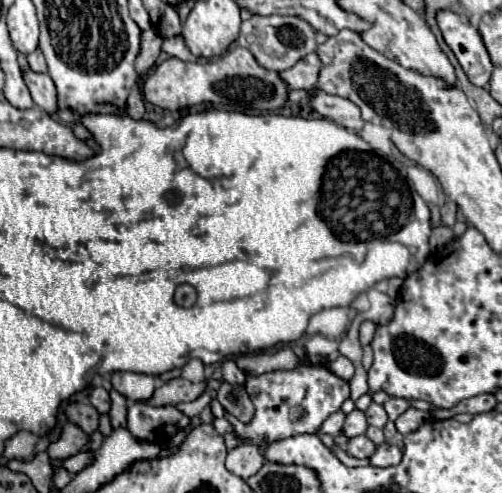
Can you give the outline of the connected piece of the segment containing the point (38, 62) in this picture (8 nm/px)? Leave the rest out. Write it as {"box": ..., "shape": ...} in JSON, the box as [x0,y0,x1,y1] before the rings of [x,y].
{"box":[28,51,48,73],"shape":[[[42,51],[30,53],[30,55],[28,55],[28,63],[30,63],[30,69],[32,69],[34,73],[48,73],[48,65],[46,65],[46,61],[44,61]]]}

